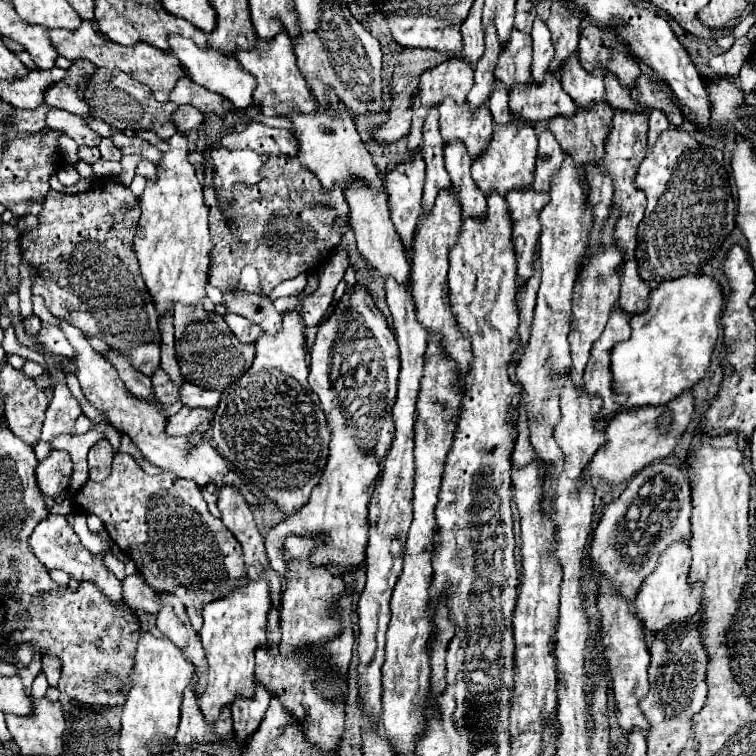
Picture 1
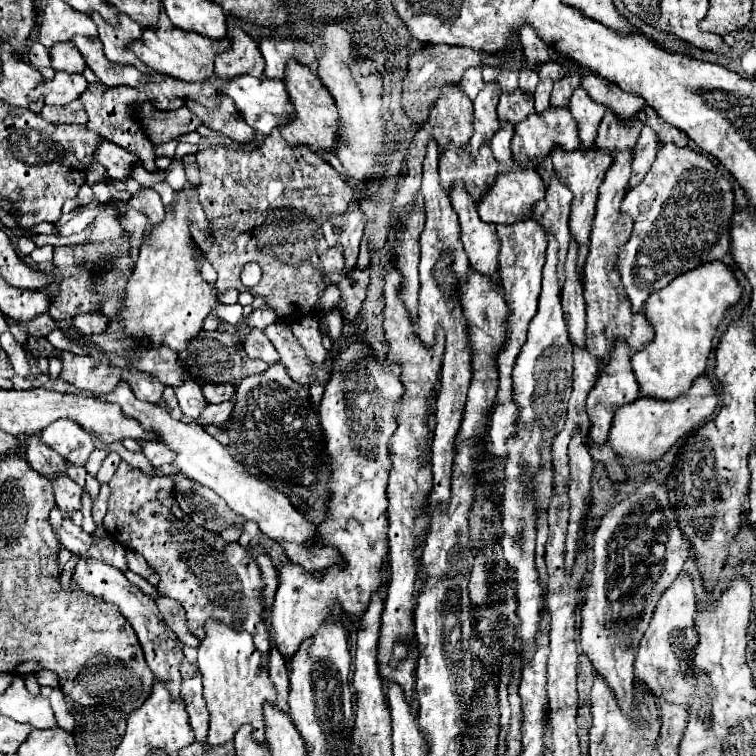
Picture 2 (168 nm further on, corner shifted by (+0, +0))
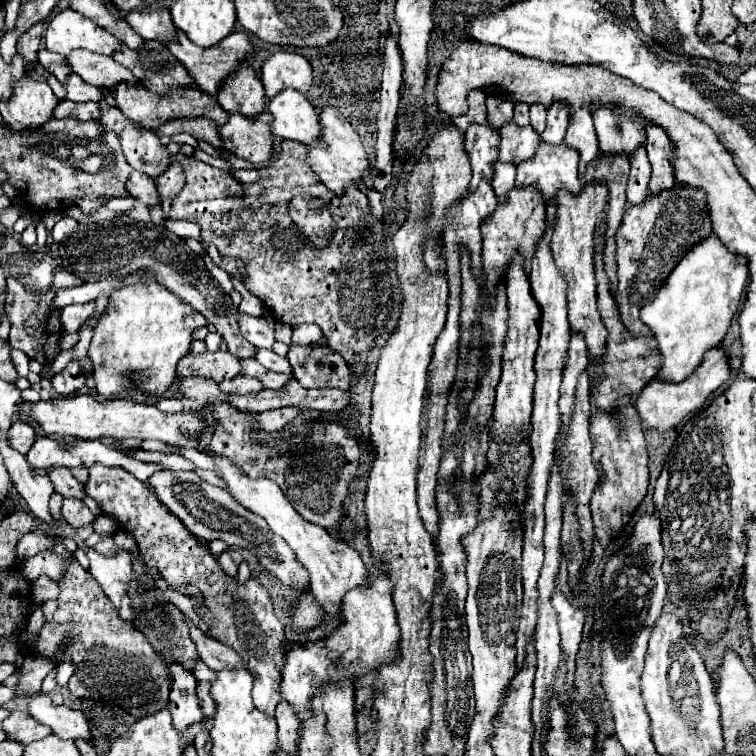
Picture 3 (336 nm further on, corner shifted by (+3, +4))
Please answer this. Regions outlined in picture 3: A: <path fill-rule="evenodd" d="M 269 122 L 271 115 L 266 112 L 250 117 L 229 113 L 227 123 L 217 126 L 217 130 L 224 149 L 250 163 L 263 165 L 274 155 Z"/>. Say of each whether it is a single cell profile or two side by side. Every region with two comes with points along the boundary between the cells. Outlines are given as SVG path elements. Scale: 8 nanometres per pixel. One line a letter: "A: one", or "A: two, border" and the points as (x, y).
A: one

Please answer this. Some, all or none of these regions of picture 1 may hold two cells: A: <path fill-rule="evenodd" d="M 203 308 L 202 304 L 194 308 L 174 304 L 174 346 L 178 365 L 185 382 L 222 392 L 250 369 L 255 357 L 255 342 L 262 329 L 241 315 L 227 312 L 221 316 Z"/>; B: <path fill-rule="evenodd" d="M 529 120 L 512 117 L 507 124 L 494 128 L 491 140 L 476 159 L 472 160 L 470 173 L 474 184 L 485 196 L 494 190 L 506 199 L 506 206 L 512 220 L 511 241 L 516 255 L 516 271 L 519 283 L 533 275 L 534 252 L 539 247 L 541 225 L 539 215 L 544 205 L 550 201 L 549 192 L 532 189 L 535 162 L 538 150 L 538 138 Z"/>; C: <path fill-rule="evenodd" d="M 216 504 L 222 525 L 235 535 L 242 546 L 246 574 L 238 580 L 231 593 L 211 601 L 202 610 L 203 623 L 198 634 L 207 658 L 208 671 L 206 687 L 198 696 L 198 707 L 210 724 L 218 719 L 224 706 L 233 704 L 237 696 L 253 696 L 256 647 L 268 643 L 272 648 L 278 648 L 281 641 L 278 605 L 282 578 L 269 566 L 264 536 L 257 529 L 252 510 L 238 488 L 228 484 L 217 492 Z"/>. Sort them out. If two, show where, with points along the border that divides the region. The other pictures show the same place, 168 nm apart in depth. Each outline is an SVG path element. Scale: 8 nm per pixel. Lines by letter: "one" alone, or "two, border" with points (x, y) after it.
A: two, border (222, 316), (222, 319), (238, 340), (243, 343), (254, 342)
B: two, border (531, 188), (512, 188), (504, 196)
C: two, border (245, 574), (255, 577), (263, 571), (267, 577), (272, 604), (266, 619), (267, 642)

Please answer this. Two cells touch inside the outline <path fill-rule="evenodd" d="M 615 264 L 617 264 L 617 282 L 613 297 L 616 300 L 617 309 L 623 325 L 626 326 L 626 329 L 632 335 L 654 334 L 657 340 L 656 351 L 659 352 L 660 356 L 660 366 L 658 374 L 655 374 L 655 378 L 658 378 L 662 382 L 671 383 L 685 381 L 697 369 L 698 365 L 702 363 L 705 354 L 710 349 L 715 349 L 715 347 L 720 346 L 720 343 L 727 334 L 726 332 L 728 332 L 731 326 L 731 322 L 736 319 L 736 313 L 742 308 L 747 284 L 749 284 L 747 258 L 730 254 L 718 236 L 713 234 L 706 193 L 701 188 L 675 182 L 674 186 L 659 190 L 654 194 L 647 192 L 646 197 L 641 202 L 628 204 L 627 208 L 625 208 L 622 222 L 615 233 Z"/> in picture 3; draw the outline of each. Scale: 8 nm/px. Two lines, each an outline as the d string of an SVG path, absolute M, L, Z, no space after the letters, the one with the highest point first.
M675 182L668 189L659 190L654 194L647 192L646 197L637 204L628 204L622 217L622 222L615 233L615 264L617 264L617 282L613 297L621 321L632 335L649 334L649 327L640 320L640 309L654 300L670 273L693 248L707 240L713 234L712 220L707 204L707 195L697 187Z
M716 234L702 240L701 244L689 251L685 260L681 261L664 281L654 300L640 309L640 320L649 327L649 332L654 334L657 340L656 351L659 352L660 366L655 378L662 382L680 383L690 377L702 363L705 354L710 349L719 347L725 338L731 322L736 319L736 313L742 308L747 284L749 284L747 258L730 254Z

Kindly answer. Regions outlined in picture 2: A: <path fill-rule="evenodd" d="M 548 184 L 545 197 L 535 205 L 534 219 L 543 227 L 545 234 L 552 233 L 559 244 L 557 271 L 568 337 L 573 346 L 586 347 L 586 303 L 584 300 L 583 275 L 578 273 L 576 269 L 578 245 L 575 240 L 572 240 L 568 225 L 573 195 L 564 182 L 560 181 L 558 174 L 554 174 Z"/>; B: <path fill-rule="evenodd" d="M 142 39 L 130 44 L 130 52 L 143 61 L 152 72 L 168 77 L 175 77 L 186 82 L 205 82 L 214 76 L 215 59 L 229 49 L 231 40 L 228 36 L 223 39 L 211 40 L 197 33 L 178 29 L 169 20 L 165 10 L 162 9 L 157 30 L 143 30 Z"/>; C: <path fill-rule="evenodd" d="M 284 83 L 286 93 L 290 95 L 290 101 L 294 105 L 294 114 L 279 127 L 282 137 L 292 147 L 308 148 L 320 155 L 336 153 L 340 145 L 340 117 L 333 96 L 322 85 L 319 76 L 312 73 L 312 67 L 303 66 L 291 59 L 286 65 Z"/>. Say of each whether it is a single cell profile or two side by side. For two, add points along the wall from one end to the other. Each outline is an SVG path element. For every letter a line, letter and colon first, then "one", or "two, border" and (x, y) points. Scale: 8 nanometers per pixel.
A: two, border (571, 239), (563, 266), (565, 281), (561, 293)
B: one
C: one

